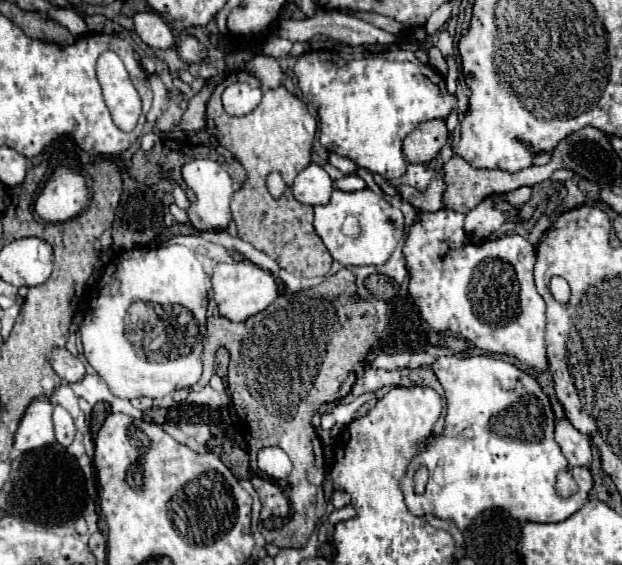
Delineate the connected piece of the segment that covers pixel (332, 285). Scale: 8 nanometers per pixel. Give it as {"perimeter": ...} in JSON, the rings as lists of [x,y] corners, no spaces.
{"perimeter":[[[342,268],[340,272],[328,276],[322,284],[296,292],[282,294],[276,302],[272,302],[264,312],[254,314],[246,322],[234,324],[224,316],[210,316],[206,324],[206,346],[222,346],[230,352],[230,368],[228,368],[228,392],[232,396],[234,410],[240,420],[246,424],[244,436],[250,444],[250,468],[258,470],[256,454],[264,446],[282,446],[282,450],[290,456],[294,468],[286,480],[278,480],[284,496],[290,502],[290,518],[282,528],[262,528],[270,544],[278,548],[302,548],[306,546],[316,522],[326,512],[324,500],[324,458],[322,444],[312,426],[312,416],[318,412],[320,404],[336,402],[344,398],[354,380],[358,366],[364,364],[366,354],[370,352],[376,338],[376,310],[368,300],[360,300],[354,290],[354,276],[350,270]]]}

